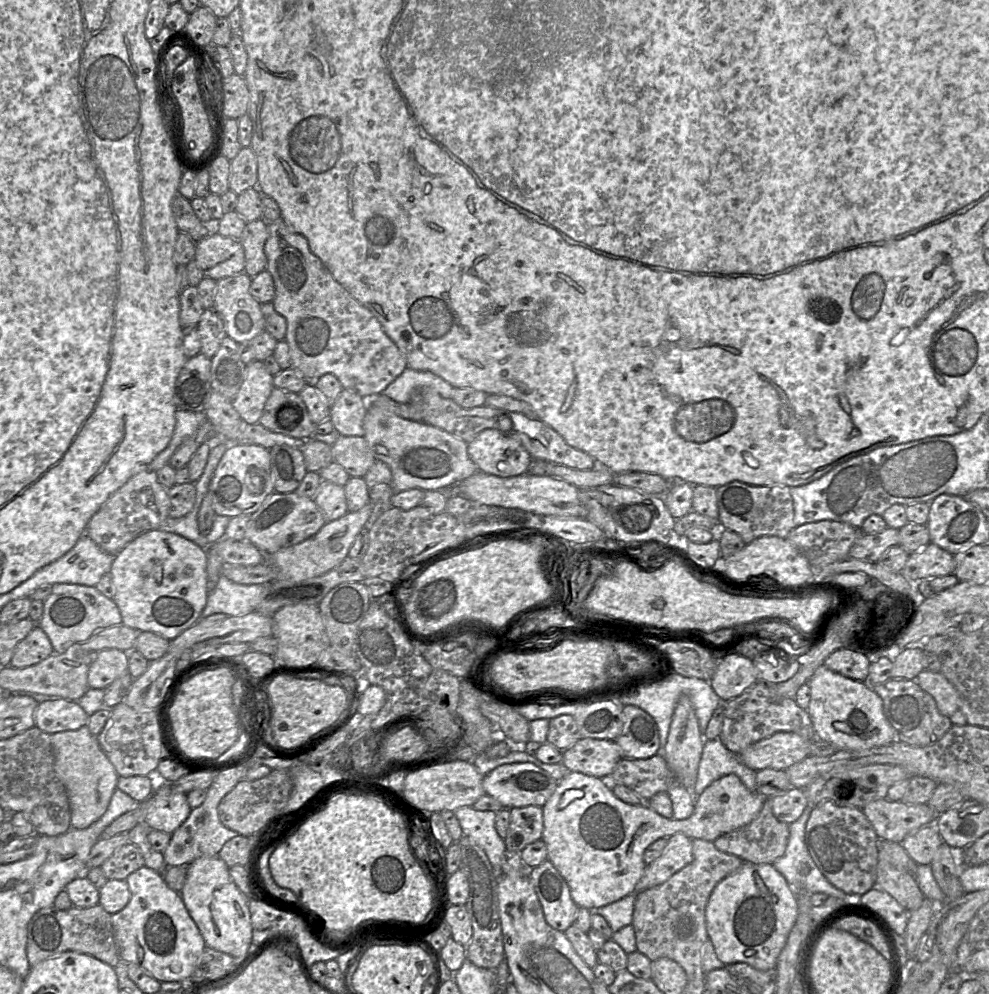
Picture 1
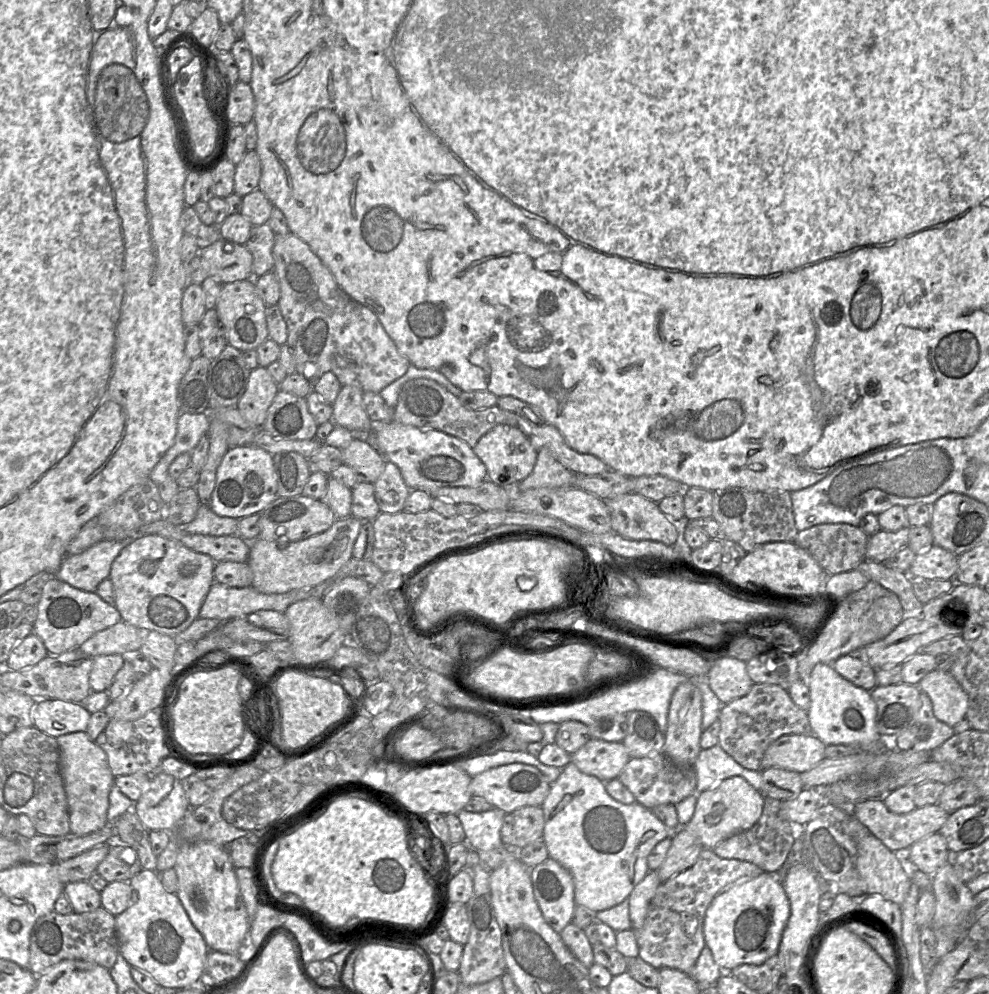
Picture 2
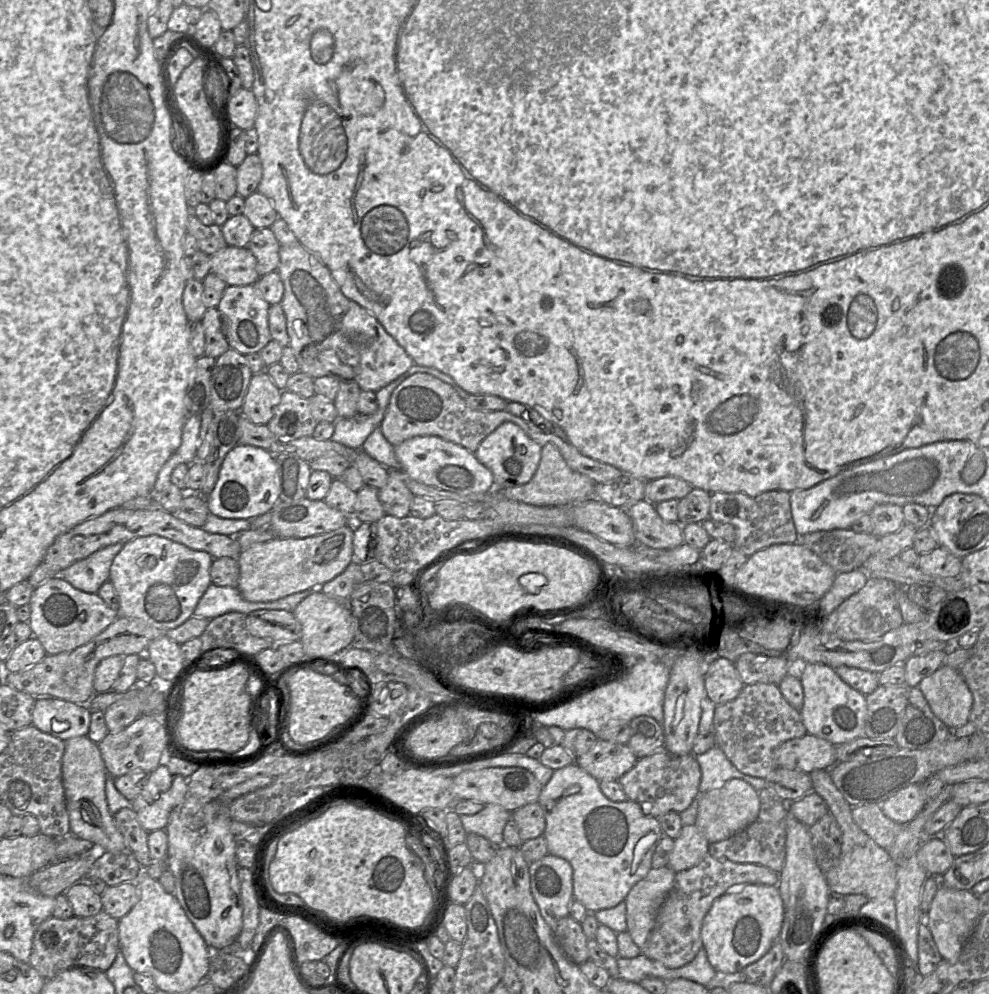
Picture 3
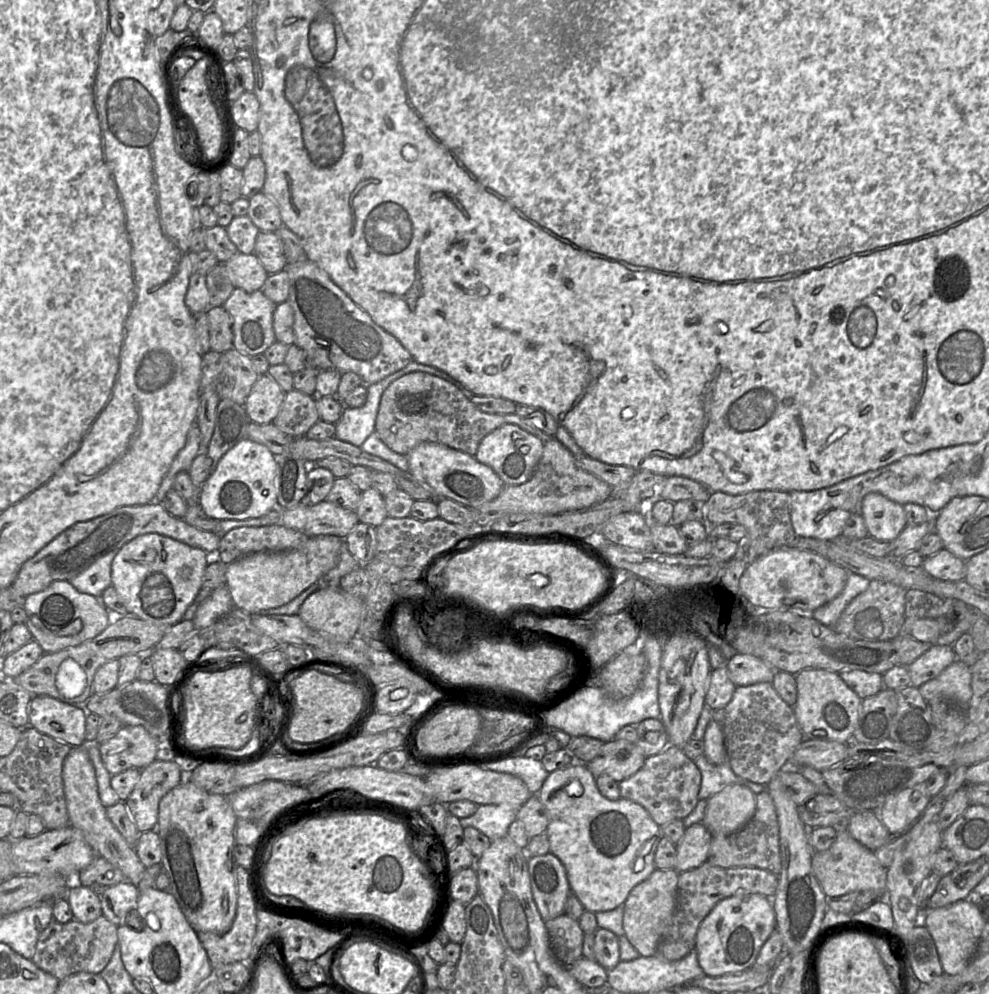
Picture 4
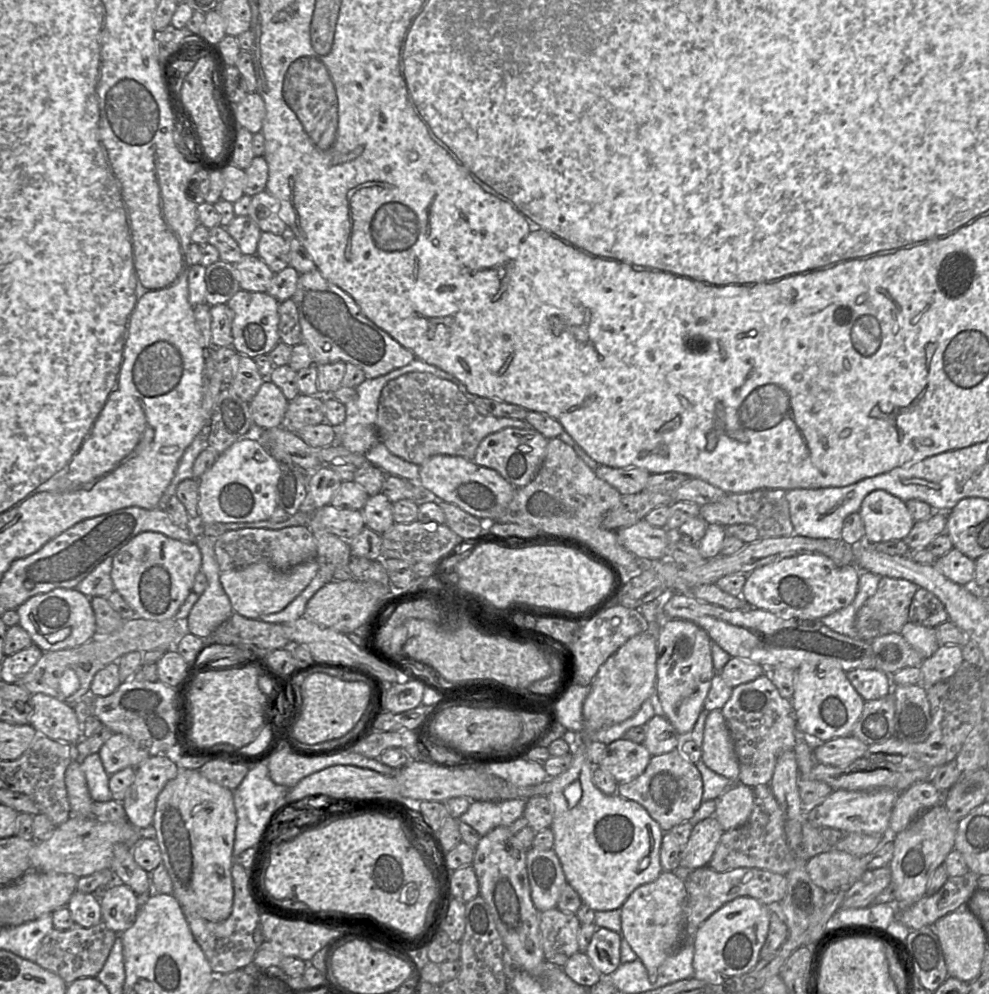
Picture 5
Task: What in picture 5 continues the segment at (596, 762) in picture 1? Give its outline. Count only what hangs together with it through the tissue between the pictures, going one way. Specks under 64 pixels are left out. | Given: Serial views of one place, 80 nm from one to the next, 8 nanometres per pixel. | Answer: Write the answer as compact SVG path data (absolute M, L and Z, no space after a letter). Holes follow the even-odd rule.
M618 739L607 745L599 767L608 772L617 783L627 783L640 776L652 755L643 744Z

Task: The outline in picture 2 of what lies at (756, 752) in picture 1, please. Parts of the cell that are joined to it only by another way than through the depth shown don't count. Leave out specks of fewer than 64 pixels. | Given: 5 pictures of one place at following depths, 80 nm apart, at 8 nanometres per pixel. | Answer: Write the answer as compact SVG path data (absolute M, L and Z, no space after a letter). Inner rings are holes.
M788 734L774 740L764 752L761 770L771 767L803 773L825 758L826 745L814 734Z

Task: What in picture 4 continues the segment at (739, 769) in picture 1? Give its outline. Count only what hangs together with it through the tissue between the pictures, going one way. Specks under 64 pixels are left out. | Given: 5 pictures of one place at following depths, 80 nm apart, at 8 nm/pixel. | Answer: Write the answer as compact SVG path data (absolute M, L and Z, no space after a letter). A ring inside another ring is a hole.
M704 755L694 760L701 772L699 799L708 799L720 792L728 785L741 784L749 787L757 795L767 788L767 785L757 784L736 775L728 762L715 765L710 763Z

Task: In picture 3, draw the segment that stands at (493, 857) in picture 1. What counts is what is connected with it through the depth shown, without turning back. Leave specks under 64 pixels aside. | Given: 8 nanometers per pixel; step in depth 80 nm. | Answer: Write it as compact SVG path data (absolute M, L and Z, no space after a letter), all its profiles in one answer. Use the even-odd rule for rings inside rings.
M486 804L474 815L460 815L460 820L467 834L475 833L497 845L505 845L503 831L512 813L500 805Z

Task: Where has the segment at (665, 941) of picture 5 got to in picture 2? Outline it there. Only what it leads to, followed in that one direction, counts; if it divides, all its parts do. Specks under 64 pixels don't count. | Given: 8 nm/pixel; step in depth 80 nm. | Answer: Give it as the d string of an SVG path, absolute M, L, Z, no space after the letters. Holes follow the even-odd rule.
M657 870L649 871L630 893L628 900L632 930L638 930L643 926L649 903L661 883Z

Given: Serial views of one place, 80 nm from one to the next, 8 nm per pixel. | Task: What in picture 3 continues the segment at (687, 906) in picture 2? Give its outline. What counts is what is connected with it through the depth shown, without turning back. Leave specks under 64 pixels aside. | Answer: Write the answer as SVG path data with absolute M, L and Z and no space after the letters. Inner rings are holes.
M707 854L697 865L675 874L674 882L666 899L659 908L655 924L641 953L668 968L679 968L690 963L702 949L701 927L712 903L728 889L740 884L777 886L779 874L751 863L736 863L715 859Z

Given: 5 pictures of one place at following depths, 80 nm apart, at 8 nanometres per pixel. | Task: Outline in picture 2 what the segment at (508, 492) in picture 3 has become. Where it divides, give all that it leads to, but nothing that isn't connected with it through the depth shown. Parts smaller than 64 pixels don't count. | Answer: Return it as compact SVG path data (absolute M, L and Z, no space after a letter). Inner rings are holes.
M548 448L538 450L535 466L525 479L509 490L575 486L575 473L563 466Z

